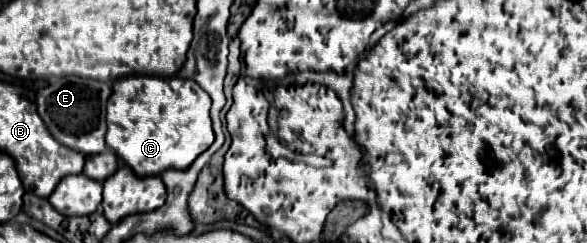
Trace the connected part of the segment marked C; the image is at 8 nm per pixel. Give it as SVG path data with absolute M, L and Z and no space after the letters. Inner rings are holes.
M130 75L116 79L106 105L106 123L106 145L140 177L160 175L166 169L186 169L214 141L210 97L196 81L180 77Z

